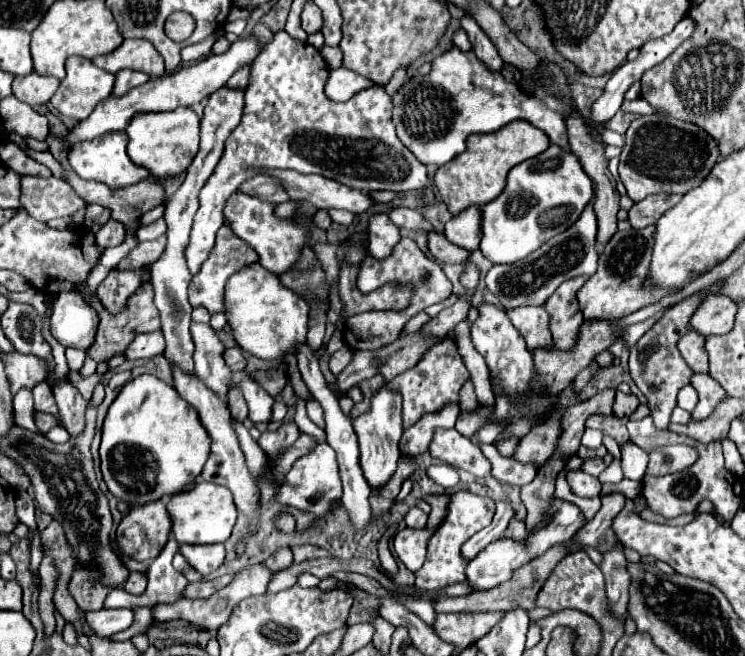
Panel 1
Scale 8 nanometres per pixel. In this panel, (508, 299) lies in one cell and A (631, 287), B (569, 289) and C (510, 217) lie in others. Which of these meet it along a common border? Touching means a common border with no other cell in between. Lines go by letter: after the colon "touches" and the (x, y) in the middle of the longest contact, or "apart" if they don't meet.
A: touches (596, 264)
B: touches (562, 283)
C: touches (546, 241)

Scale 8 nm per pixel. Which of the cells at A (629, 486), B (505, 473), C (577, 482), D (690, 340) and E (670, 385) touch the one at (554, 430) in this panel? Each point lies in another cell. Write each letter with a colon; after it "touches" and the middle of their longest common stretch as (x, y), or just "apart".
A: apart
B: touches (523, 462)
C: apart
D: apart
E: apart

